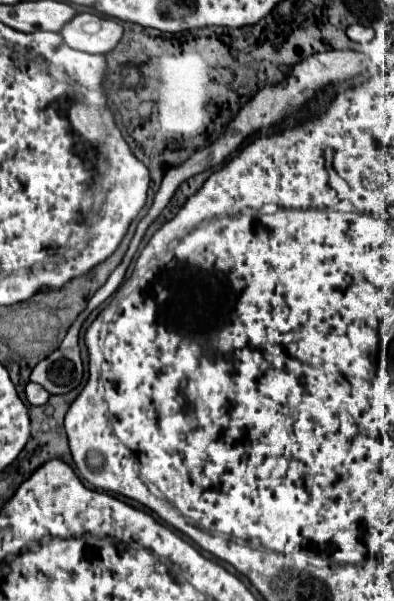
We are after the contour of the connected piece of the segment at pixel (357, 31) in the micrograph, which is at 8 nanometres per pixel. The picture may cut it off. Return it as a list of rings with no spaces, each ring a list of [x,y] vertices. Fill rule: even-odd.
[[[354,24],[354,26],[348,26],[348,38],[354,40],[354,42],[370,42],[374,38],[374,28],[368,28],[368,26],[362,26],[362,24]]]

